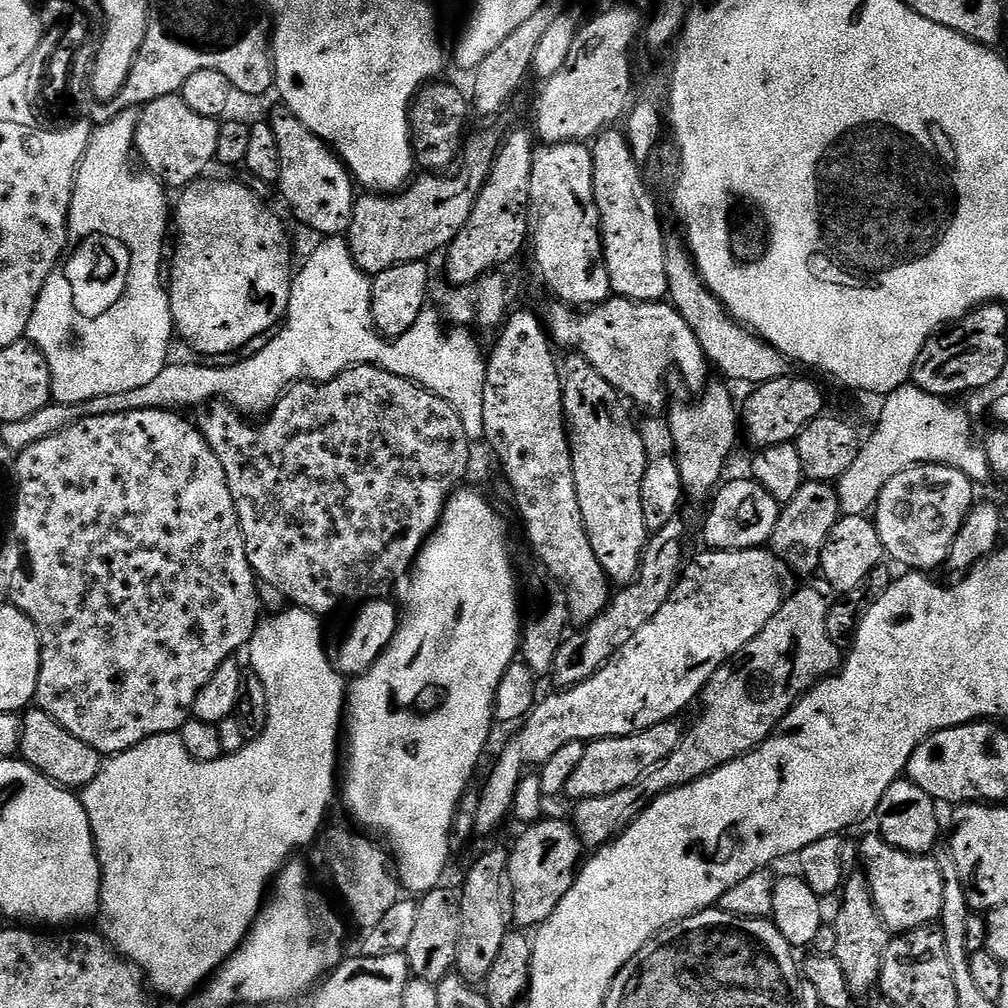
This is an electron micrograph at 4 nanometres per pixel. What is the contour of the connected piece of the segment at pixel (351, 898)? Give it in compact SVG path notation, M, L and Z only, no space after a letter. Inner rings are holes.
M355 827L330 828L323 833L319 841L320 848L324 851L324 864L328 867L341 898L348 900L348 908L352 911L353 918L361 924L361 929L378 926L382 914L386 914L386 910L390 910L390 906L394 906L394 902L402 898L402 885L394 867L393 857L385 845L383 848L379 844L379 839Z

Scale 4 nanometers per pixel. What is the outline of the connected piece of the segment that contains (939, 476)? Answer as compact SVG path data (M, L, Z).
M920 464L886 482L874 509L874 523L887 557L913 571L943 567L953 539L976 503L975 483L957 468Z

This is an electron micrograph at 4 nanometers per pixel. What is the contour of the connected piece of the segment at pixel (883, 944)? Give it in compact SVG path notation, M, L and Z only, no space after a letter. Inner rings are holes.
M862 870L849 875L842 885L838 900L840 909L836 912L836 919L832 924L838 934L838 948L835 952L836 961L846 973L846 986L850 986L853 998L868 996L877 991L882 974L882 962L886 958L890 929L880 916L876 904L872 901L872 891L868 876Z

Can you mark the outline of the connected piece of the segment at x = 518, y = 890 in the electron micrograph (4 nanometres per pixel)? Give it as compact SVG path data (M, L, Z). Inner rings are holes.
M544 818L539 823L529 823L516 840L516 849L510 852L510 878L514 898L514 924L520 930L536 930L558 910L558 902L566 898L566 890L576 880L582 864L582 845L575 827L564 820Z

